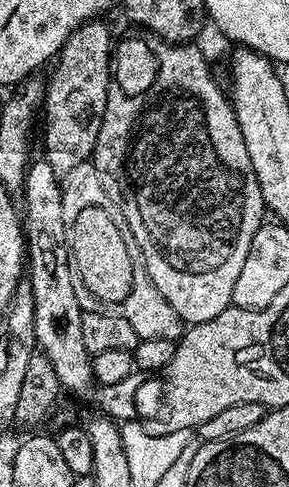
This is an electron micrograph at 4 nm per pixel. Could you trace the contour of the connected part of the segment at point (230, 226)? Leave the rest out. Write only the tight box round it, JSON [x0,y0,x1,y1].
[93,33,265,324]

